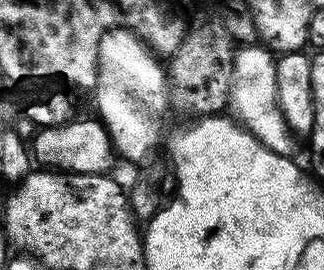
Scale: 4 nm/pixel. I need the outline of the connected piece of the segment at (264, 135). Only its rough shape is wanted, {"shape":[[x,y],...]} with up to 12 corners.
{"shape":[[235,50],[230,112],[266,149],[290,154],[276,58]]}

